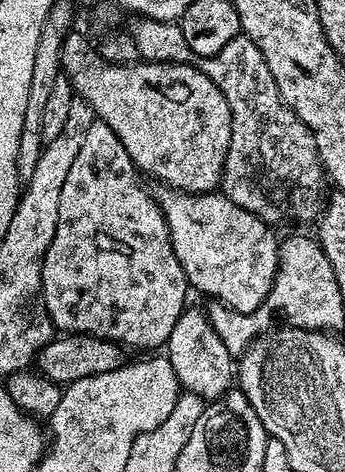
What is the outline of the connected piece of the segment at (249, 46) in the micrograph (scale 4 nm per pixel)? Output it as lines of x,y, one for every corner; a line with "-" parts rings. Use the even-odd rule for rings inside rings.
243,36
230,40
230,44
226,44
215,58
203,63
202,69
219,86
232,113
232,135
222,179
224,197
269,224
292,222
295,218
306,217
316,205
317,209
325,193
326,169
320,158
320,149
316,146
316,138
312,129
282,100
278,84
274,84
274,76
270,76
270,68
262,52
258,52
254,40

